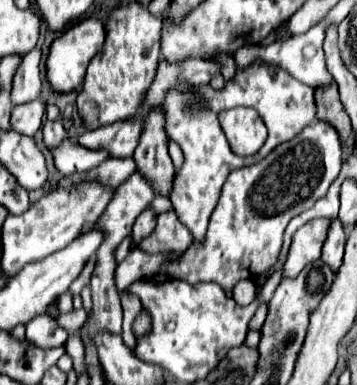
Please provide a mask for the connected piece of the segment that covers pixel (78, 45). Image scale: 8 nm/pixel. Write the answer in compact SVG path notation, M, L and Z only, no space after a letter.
M84 18L76 22L74 26L70 26L66 32L62 32L62 36L56 38L54 44L50 46L50 54L46 62L50 86L58 92L68 92L68 90L78 88L84 82L90 60L102 50L104 40L106 40L106 28L100 18Z

